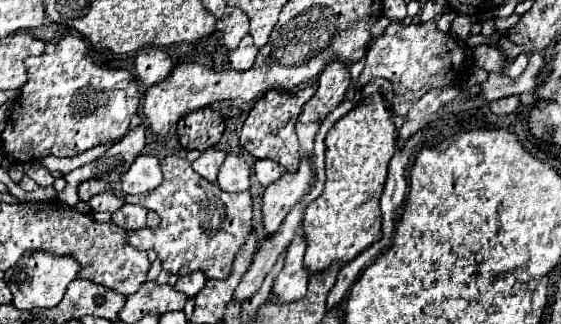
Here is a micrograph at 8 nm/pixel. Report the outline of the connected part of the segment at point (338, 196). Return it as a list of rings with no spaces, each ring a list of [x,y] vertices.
[[[380,93],[366,97],[360,101],[350,113],[346,113],[326,135],[326,185],[320,197],[316,197],[304,215],[304,239],[308,243],[306,255],[304,255],[304,267],[308,273],[320,273],[328,269],[334,261],[348,263],[356,255],[360,255],[364,249],[368,249],[372,243],[380,241],[382,237],[382,213],[380,213],[380,195],[386,181],[388,163],[394,155],[394,141],[398,137],[396,127],[390,119],[392,109],[386,107],[384,97]]]

